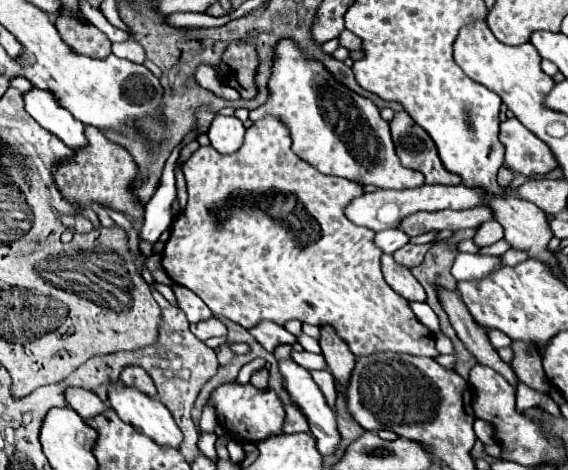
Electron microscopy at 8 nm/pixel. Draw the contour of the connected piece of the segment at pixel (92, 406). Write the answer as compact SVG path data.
M70 388L68 390L68 404L82 418L94 418L94 416L98 416L98 414L108 410L108 406L94 392L80 390L80 388Z

